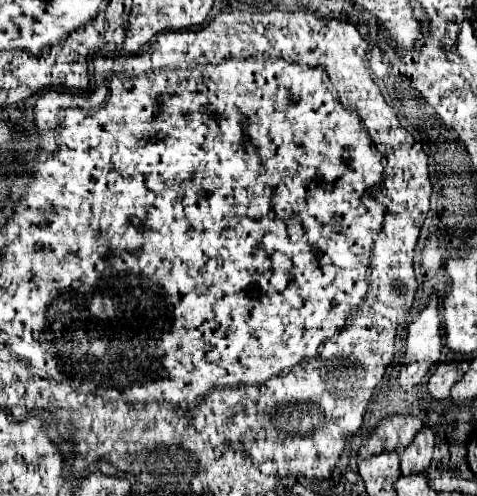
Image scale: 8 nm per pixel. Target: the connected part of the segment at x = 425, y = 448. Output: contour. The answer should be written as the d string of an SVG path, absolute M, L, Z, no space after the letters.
M423 427L415 435L413 443L399 455L401 457L401 473L411 475L411 473L427 471L431 465L433 447L435 447L435 435L429 427Z

